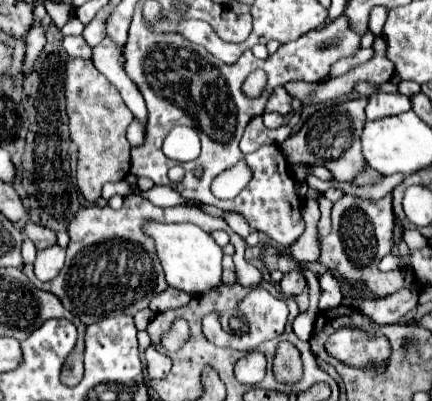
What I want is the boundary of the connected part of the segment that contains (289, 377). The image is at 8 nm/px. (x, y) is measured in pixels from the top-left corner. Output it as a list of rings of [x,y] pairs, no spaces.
[[[279,342],[275,360],[273,360],[273,374],[279,382],[297,384],[303,378],[303,364],[299,352],[291,342]]]

